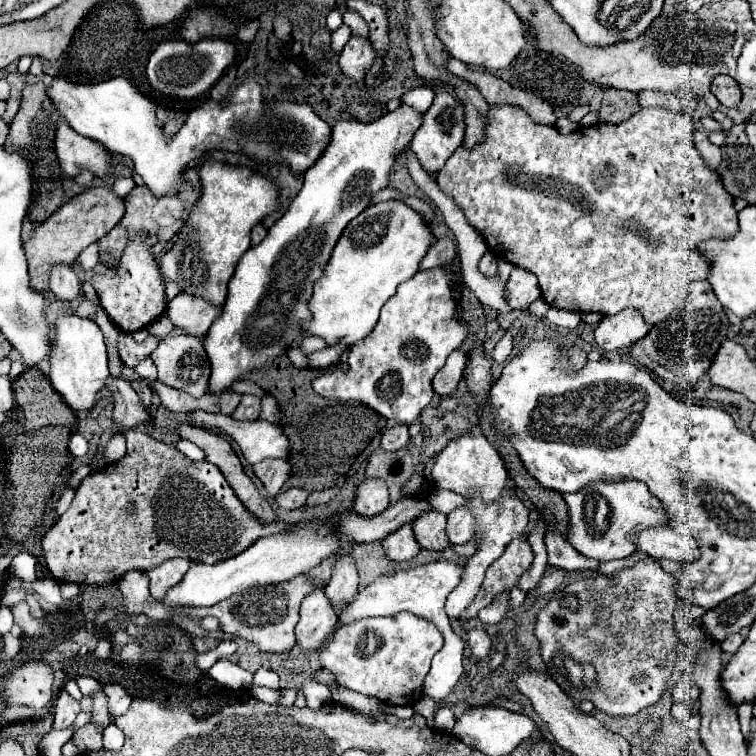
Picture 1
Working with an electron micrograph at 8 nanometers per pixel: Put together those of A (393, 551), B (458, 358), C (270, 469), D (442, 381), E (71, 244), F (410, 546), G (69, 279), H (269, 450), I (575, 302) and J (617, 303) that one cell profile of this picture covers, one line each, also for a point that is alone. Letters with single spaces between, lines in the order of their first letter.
A F
B D
C
E
G
H
I J

